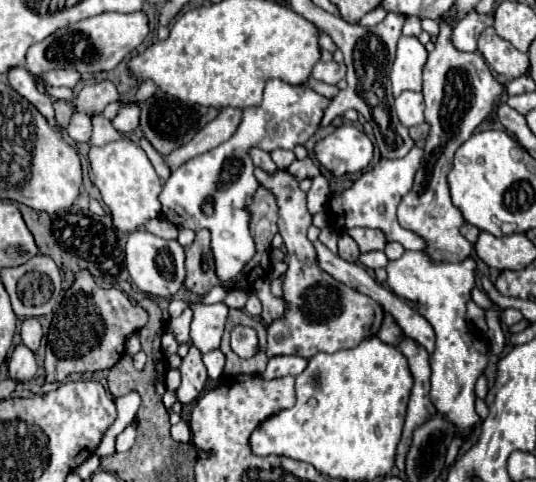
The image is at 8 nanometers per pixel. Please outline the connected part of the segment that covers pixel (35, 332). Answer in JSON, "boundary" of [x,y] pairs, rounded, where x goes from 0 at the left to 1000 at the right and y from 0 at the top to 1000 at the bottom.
{"boundary":[[[50,658],[43,662],[39,670],[39,703],[43,712],[58,724],[58,728],[69,728],[73,724],[73,707],[76,707],[76,670],[69,666],[69,658]]]}

